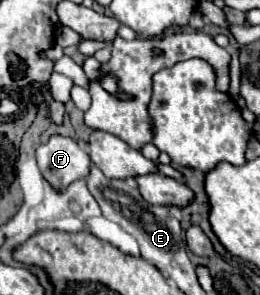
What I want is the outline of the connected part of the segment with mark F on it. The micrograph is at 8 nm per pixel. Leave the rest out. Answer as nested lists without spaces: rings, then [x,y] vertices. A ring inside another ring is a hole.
[[[52,136],[46,144],[38,146],[36,160],[44,180],[58,192],[90,174],[86,150],[82,142],[74,142],[72,138]]]

